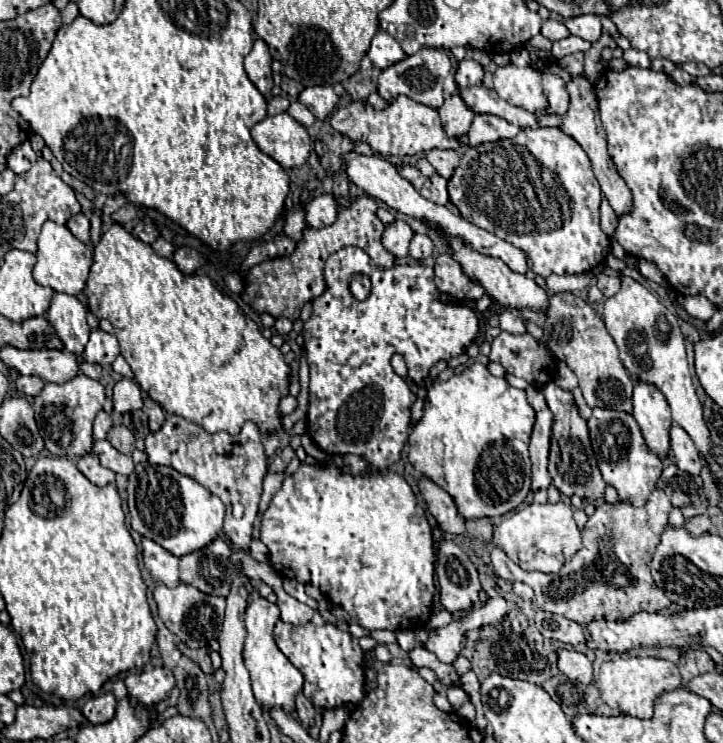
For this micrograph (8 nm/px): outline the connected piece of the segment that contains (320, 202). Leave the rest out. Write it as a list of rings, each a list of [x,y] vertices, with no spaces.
[[[319,193],[305,207],[305,211],[307,211],[307,225],[313,227],[313,229],[321,229],[321,227],[327,227],[327,225],[337,221],[339,203],[337,203],[335,195]]]

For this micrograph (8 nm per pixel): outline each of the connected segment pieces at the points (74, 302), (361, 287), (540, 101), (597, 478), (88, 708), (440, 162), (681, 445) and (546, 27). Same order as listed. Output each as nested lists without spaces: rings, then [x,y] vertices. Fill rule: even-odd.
[[[55,293],[47,309],[47,321],[55,327],[65,349],[75,355],[81,355],[89,341],[89,325],[85,315],[85,305],[67,293]]]
[[[357,273],[357,275],[353,275],[353,279],[351,279],[351,283],[349,283],[349,289],[351,289],[351,295],[353,295],[355,299],[364,301],[370,295],[371,281],[369,281],[367,275]]]
[[[513,63],[497,67],[493,73],[493,87],[499,97],[511,105],[519,105],[531,111],[547,107],[547,99],[543,97],[539,85],[539,71],[533,67],[517,67]]]
[[[555,383],[543,387],[545,399],[549,409],[553,411],[553,435],[551,435],[551,451],[549,451],[549,473],[553,479],[553,485],[567,497],[579,495],[587,501],[597,501],[605,493],[605,481],[597,467],[595,453],[591,449],[589,439],[589,427],[587,421],[579,415],[577,405],[573,403],[573,393],[557,387]]]
[[[105,693],[99,697],[91,697],[81,711],[93,725],[99,725],[99,723],[107,723],[115,715],[115,705],[117,699],[113,697],[113,693]]]
[[[431,149],[427,153],[427,161],[435,167],[441,177],[451,179],[455,167],[459,165],[459,155],[453,149]]]
[[[675,423],[671,427],[671,451],[673,451],[673,457],[675,457],[677,467],[681,471],[691,473],[691,475],[699,475],[701,473],[703,463],[701,463],[699,451],[695,449],[695,443],[685,433],[685,429],[681,429]]]
[[[547,19],[545,23],[543,23],[543,27],[541,27],[541,35],[543,37],[547,37],[549,41],[559,41],[559,39],[565,39],[565,37],[569,37],[569,33],[567,33],[567,27],[561,23],[561,21],[557,21],[557,19]]]

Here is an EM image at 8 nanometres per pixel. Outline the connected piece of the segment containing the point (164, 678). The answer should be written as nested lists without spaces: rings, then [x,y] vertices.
[[[155,667],[125,679],[129,697],[143,705],[157,705],[161,699],[169,697],[169,691],[175,685],[175,677],[167,667]]]

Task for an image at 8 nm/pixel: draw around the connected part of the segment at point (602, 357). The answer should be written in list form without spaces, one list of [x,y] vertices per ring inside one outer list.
[[[555,293],[549,299],[543,323],[543,341],[559,361],[565,361],[579,379],[579,387],[589,407],[609,407],[615,411],[633,411],[633,381],[619,361],[617,347],[605,329],[601,315],[573,293]]]

